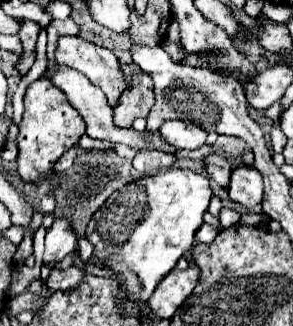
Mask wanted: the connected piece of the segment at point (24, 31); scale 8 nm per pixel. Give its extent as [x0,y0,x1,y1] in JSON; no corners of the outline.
[17,19,41,57]

